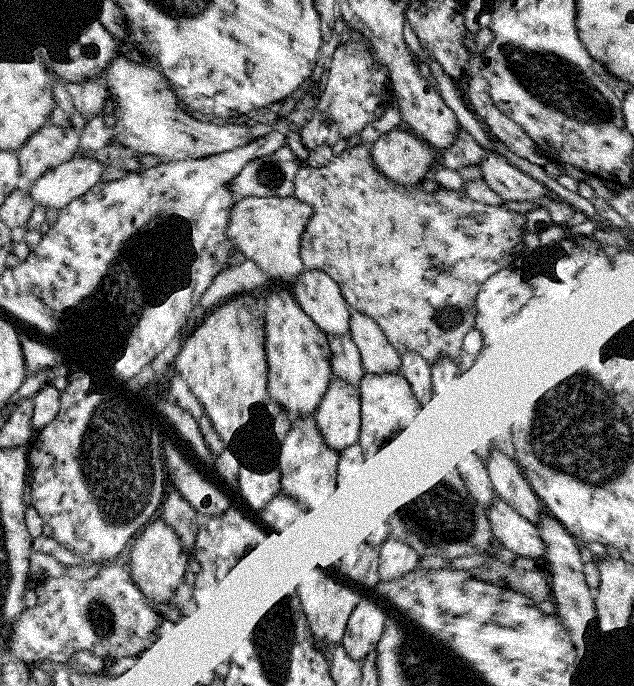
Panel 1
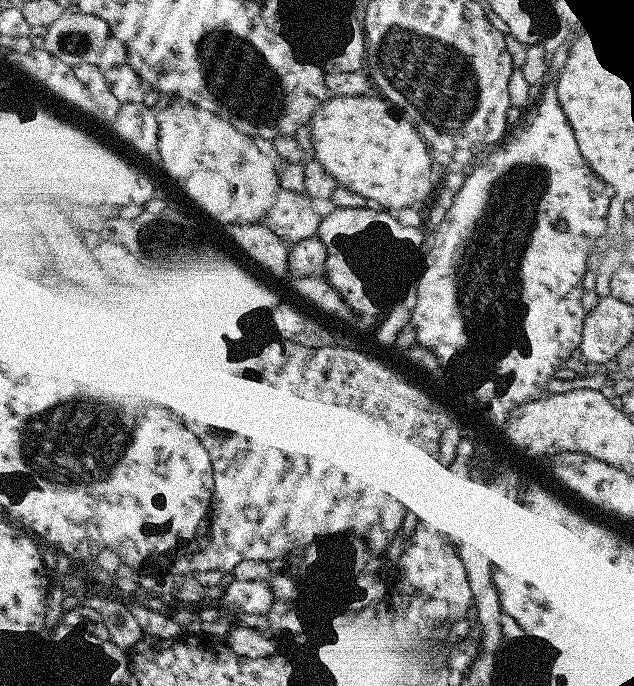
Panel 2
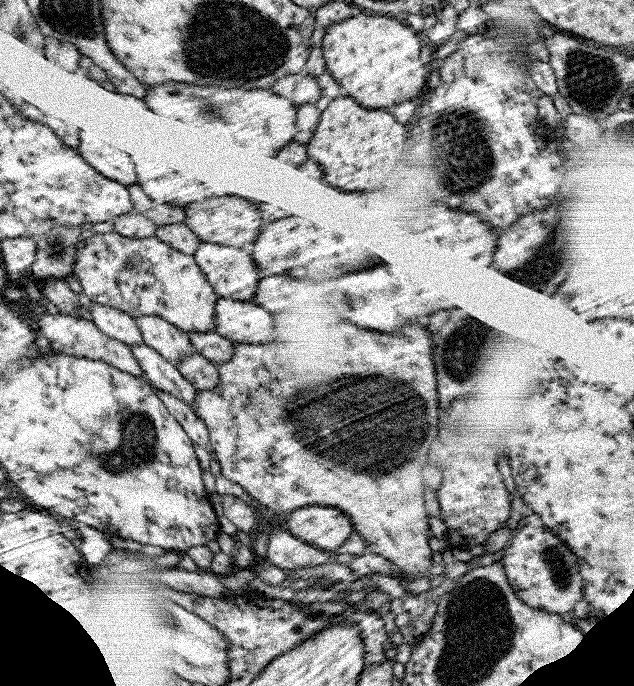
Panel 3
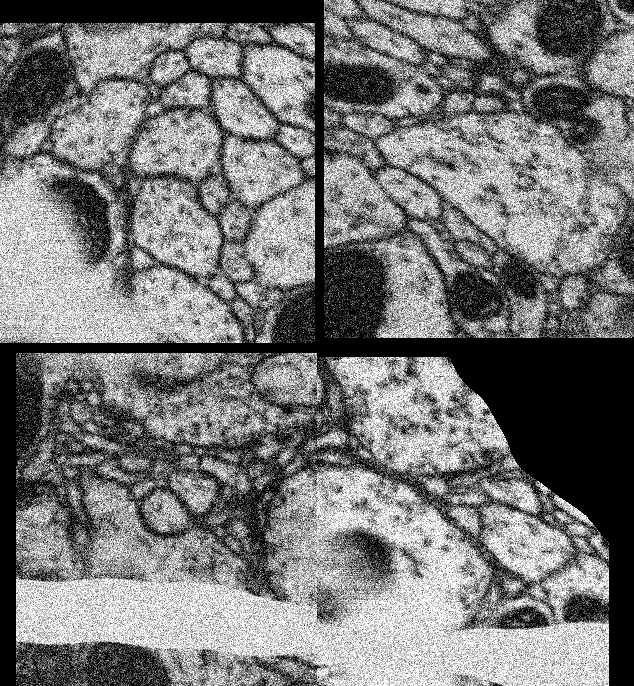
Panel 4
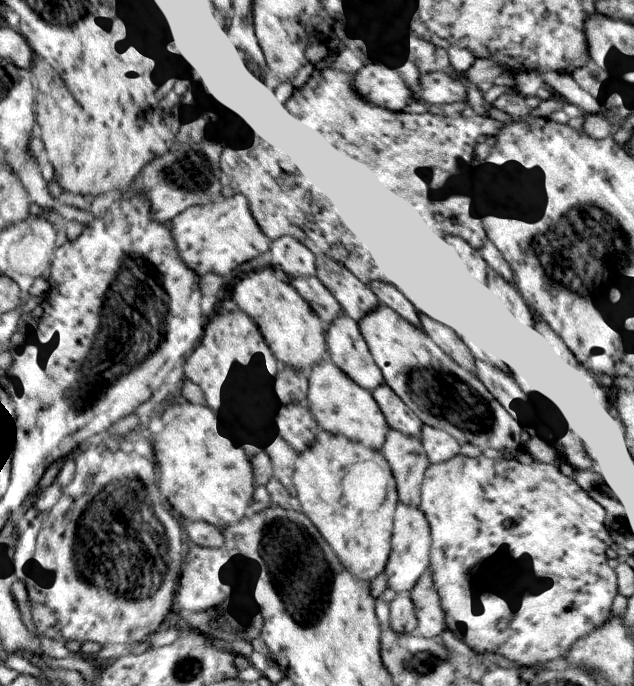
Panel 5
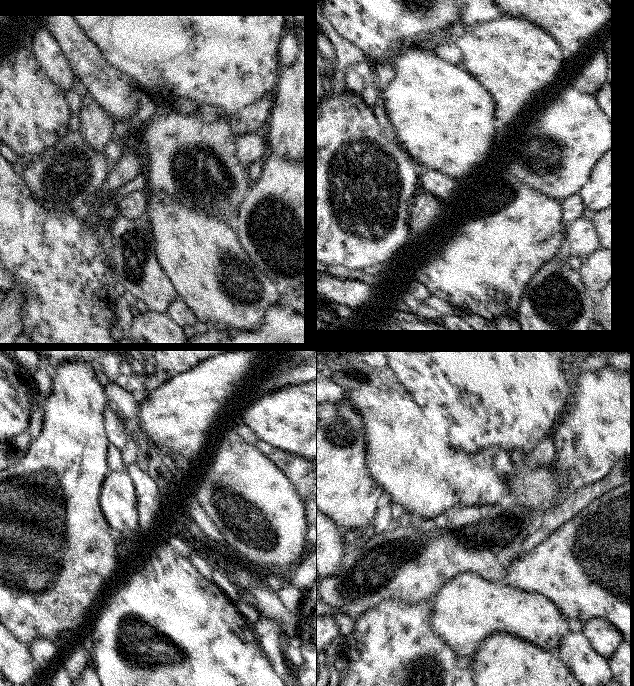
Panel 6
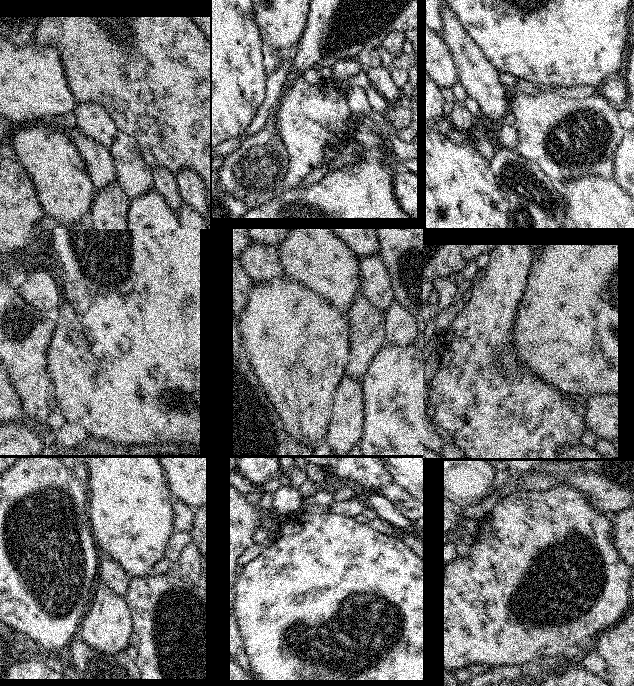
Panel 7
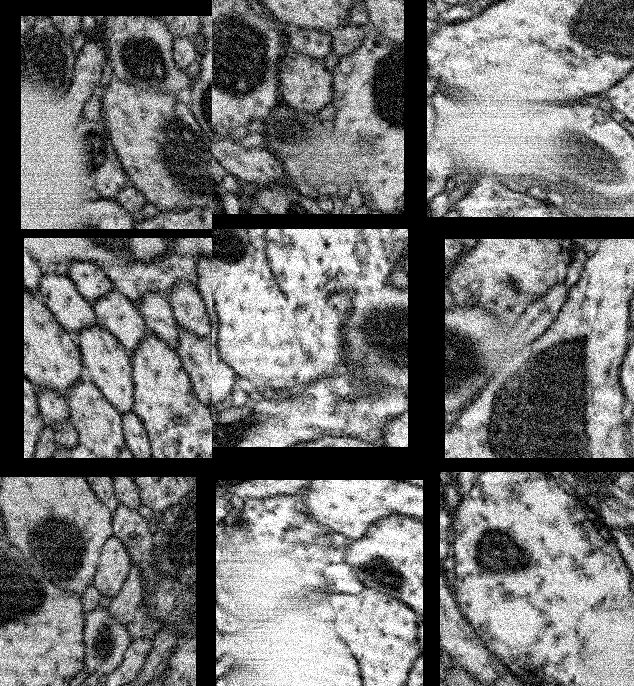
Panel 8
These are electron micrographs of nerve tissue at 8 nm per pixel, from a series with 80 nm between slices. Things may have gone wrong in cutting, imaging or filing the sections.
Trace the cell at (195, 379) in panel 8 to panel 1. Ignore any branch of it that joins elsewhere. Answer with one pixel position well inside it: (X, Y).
(474, 471)

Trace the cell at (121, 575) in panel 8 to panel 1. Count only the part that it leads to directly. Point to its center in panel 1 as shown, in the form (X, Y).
(364, 627)

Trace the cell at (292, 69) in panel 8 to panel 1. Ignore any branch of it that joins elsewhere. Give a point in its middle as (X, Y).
(159, 562)

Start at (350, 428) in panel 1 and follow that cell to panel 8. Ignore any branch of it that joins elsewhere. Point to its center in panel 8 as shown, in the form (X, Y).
(108, 365)

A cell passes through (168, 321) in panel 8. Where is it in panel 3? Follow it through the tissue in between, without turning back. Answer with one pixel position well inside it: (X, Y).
(214, 346)

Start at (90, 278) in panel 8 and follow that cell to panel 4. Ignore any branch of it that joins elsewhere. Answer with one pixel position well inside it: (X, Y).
(164, 68)

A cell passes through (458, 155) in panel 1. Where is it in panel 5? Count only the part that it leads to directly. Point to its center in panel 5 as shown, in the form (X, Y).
(429, 60)

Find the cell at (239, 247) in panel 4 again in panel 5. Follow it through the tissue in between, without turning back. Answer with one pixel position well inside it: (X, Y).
(284, 459)

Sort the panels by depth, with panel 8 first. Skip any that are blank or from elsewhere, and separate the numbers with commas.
8, 6, 3, 4, 7, 5, 2, 1

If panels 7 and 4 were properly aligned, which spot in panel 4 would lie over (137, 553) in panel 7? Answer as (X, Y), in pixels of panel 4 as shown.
(232, 338)

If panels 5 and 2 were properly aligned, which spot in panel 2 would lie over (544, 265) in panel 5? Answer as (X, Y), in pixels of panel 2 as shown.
(111, 422)

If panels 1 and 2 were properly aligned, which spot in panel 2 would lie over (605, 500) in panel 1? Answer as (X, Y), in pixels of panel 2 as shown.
(19, 394)

